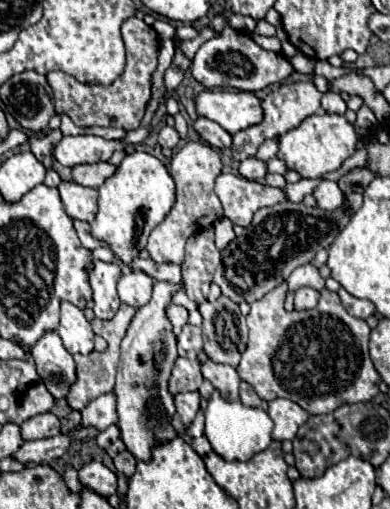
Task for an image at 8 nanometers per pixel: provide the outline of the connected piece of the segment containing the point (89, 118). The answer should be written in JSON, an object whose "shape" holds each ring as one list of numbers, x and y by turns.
{"shape":[[128,18,122,24,122,38,126,46,126,70,110,86,82,84,74,76,64,72,48,72,48,84,54,90,54,106,58,114,68,114,76,126,114,126,124,130,134,130,140,126,146,104,150,100,150,76,158,64,160,36,152,26,146,26,140,18]]}

